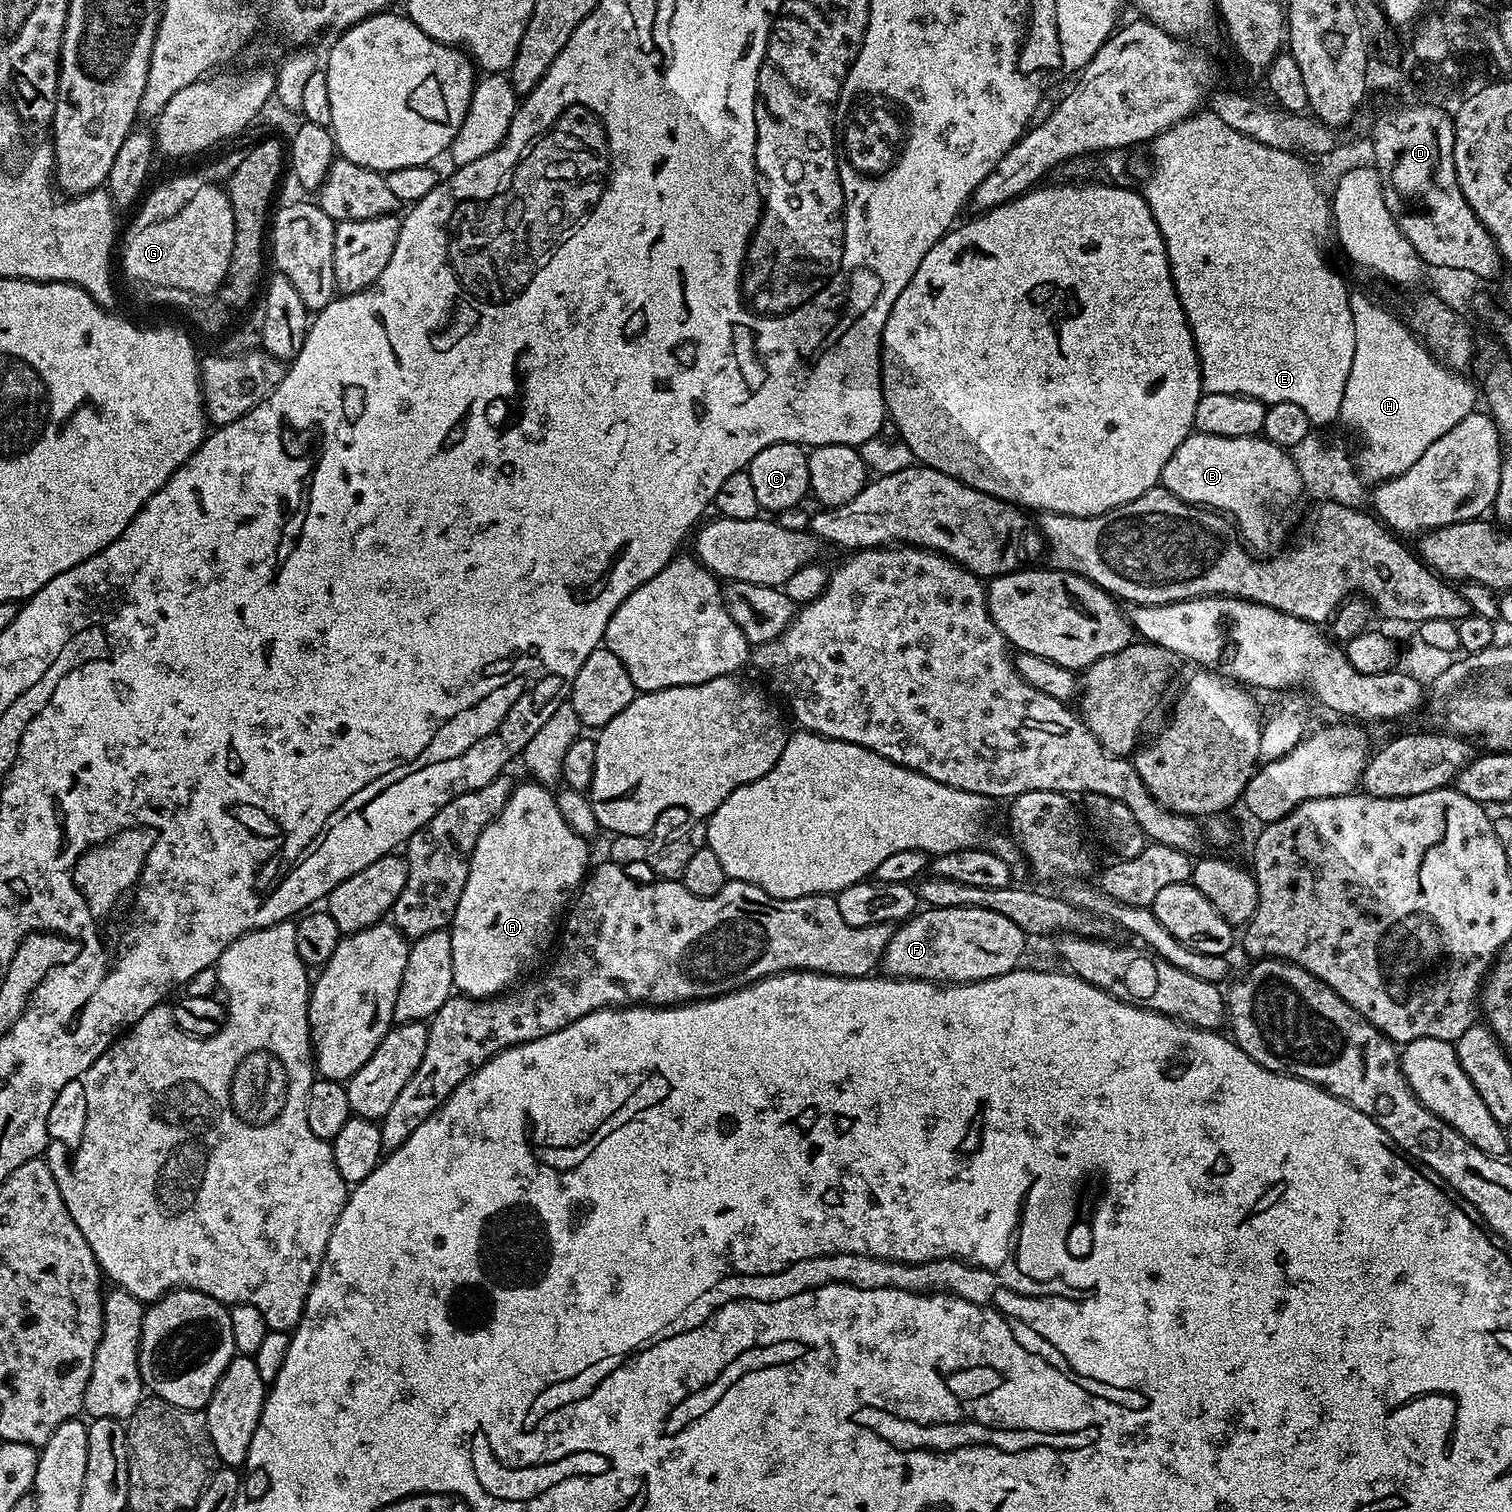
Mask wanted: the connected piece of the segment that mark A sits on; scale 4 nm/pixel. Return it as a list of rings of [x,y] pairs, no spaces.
[[[528,782],[528,784],[517,783],[513,787],[506,806],[492,819],[490,826],[486,826],[486,830],[482,830],[482,834],[474,846],[470,870],[466,878],[466,886],[462,890],[462,898],[458,898],[458,910],[454,914],[450,925],[452,933],[452,961],[454,962],[454,988],[457,993],[477,998],[501,995],[509,991],[510,986],[515,985],[521,979],[519,976],[523,972],[530,971],[543,958],[544,951],[548,947],[550,947],[549,949],[553,947],[554,941],[558,936],[558,929],[562,924],[562,917],[565,915],[574,893],[584,883],[584,877],[589,871],[588,844],[589,841],[585,837],[574,834],[574,830],[570,830],[570,826],[566,826],[566,818],[562,818],[562,810],[558,810],[556,805],[556,797],[547,787],[535,782]]]

